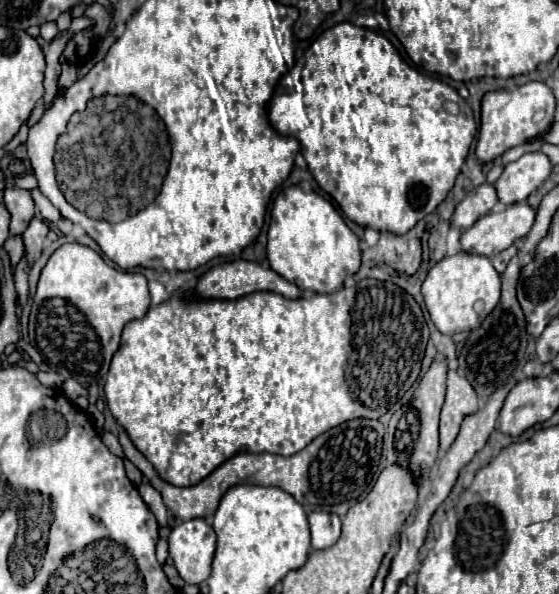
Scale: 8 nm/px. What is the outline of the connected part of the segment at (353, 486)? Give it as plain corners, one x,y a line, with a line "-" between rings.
357,418
351,422
345,422
337,428
327,430
325,434
317,436
307,448
301,452
285,458
275,454
237,454
223,462
215,472
211,472
205,480
201,480
195,486
177,488
169,482
155,476
153,464
131,444
129,436
125,432
119,434
119,442
123,446
125,458
129,458
149,480
153,488
161,492
161,498
167,506
167,510
179,518
179,520
191,520
191,518
207,518
213,516
223,494
237,486
237,484
257,484
257,486
277,486
285,492
289,492
307,512
313,510
329,510
335,504
357,500
367,486
371,484
379,458
381,458
381,444
383,444
383,424
379,420
365,420

